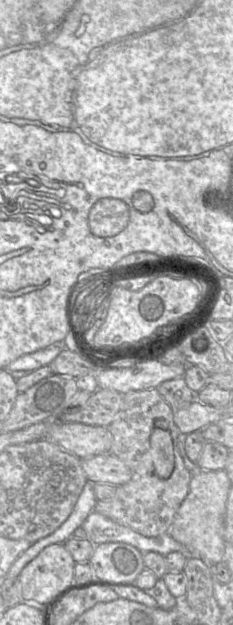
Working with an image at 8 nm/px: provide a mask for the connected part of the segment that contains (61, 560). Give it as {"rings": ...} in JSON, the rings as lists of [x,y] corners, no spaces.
{"rings":[[[64,543],[45,547],[19,574],[23,599],[47,603],[73,583],[75,564]]]}

